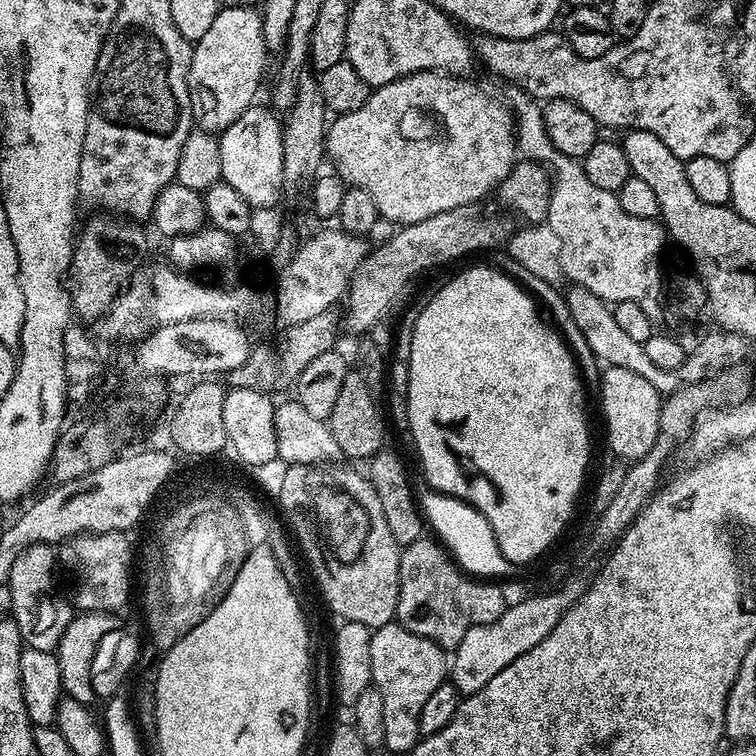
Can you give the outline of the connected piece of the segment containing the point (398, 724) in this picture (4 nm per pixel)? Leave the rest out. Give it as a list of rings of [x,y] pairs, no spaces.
[[[399,622],[384,624],[375,629],[370,642],[370,670],[372,671],[372,683],[382,694],[382,722],[386,726],[383,747],[392,752],[411,753],[412,747],[421,739],[420,715],[422,705],[426,698],[438,690],[438,686],[445,683],[450,672],[450,660],[445,649],[439,648],[434,642],[406,630]]]

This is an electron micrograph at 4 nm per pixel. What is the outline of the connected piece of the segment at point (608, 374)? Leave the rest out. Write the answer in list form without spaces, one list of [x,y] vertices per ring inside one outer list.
[[[605,367],[598,389],[604,424],[608,427],[608,444],[621,461],[635,462],[650,452],[660,433],[662,395],[639,374],[622,368]]]

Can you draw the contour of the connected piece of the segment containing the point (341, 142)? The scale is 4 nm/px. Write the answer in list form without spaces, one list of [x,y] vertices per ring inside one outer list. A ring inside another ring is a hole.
[[[412,72],[408,76],[398,78],[394,82],[369,91],[366,102],[358,106],[358,110],[350,110],[350,114],[336,116],[329,123],[326,137],[326,156],[334,167],[335,175],[344,181],[345,185],[366,190],[370,198],[374,198],[374,206],[378,206],[381,217],[386,221],[393,220],[396,226],[422,222],[434,214],[442,214],[446,210],[461,208],[467,204],[476,204],[488,191],[499,189],[501,182],[512,173],[512,165],[518,159],[516,151],[516,129],[514,116],[503,99],[495,100],[488,92],[483,92],[472,78],[461,78],[447,72]]]

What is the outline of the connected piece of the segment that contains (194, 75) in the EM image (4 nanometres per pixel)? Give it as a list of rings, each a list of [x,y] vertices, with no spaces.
[[[224,6],[218,18],[210,25],[210,30],[195,41],[188,75],[188,89],[192,103],[192,118],[197,129],[219,134],[227,130],[247,108],[253,107],[256,91],[260,88],[260,79],[264,76],[264,67],[268,64],[270,50],[262,38],[262,18],[255,7]]]

